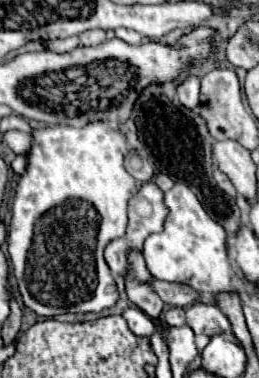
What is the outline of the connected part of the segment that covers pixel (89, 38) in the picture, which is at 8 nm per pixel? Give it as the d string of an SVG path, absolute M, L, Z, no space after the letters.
M87 30L79 38L81 38L83 46L97 46L105 40L105 32L103 30Z

